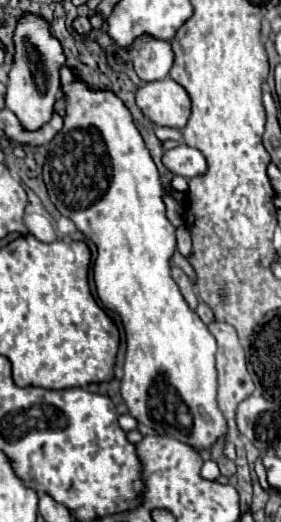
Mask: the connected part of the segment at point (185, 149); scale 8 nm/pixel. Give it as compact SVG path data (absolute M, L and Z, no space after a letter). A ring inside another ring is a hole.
M179 145L171 151L165 151L163 165L173 173L183 173L183 167L177 167L177 165L203 165L203 173L207 171L207 163L205 163L203 153L189 147L189 145Z

